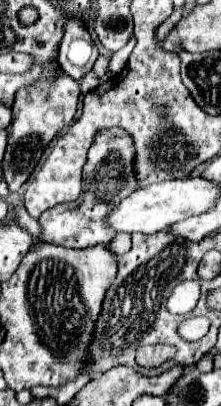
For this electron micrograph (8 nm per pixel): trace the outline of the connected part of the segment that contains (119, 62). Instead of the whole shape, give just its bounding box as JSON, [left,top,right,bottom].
[106,35,136,77]

